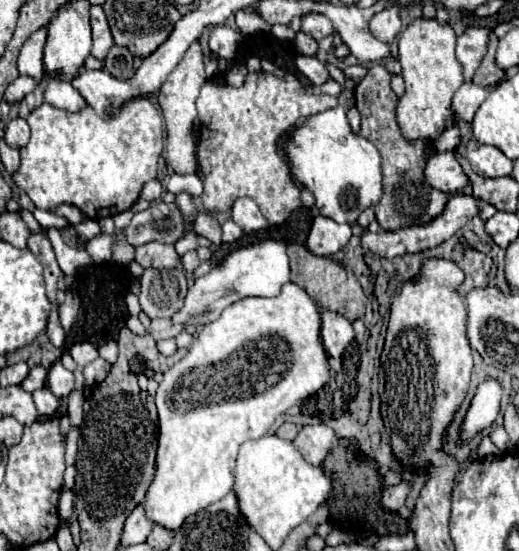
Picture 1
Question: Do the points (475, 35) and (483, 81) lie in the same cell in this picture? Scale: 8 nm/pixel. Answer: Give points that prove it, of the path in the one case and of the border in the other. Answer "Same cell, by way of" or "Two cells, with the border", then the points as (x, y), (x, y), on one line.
Two cells, with the border (473, 82), (475, 74), (478, 73), (478, 67), (480, 67), (480, 65), (482, 64), (482, 59), (486, 54), (489, 32), (491, 30)

